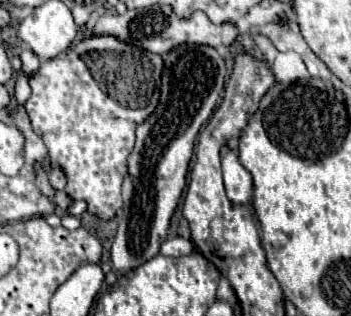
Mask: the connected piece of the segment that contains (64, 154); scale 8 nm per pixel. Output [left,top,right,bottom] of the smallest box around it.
[25,35,159,221]

